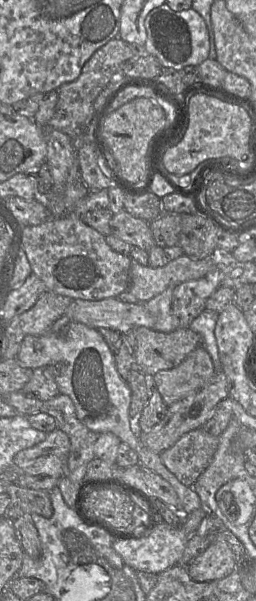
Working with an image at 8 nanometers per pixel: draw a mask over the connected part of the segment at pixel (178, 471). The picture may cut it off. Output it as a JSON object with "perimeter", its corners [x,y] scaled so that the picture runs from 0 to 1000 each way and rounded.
{"perimeter":[[[793,712],[719,722],[672,744],[625,755],[637,772],[723,809],[750,810],[773,794],[820,774],[855,742],[855,725],[836,725]]]}

